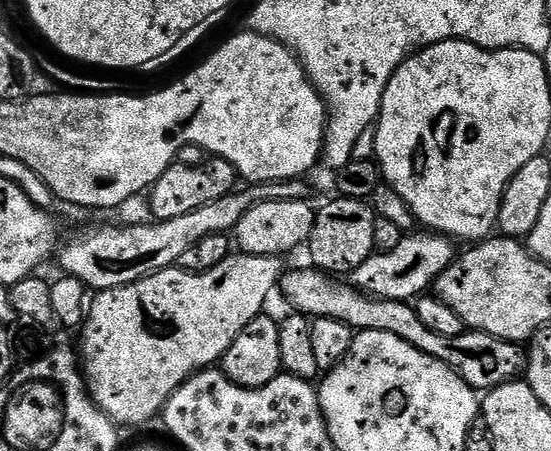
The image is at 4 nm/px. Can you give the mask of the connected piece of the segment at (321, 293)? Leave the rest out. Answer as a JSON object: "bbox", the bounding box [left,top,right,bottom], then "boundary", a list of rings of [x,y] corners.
{"bbox":[280,270,528,393],"boundary":[[[287,270],[280,284],[280,295],[294,306],[291,308],[299,315],[314,319],[332,317],[336,321],[344,321],[354,328],[355,332],[392,333],[392,337],[400,337],[400,341],[408,341],[408,345],[420,349],[420,353],[428,353],[444,361],[468,386],[479,393],[488,392],[493,387],[505,383],[513,383],[525,376],[528,355],[523,344],[469,329],[456,337],[444,337],[444,333],[432,333],[432,329],[426,328],[420,321],[417,306],[409,302],[401,303],[391,299],[378,299],[375,295],[366,295],[341,278],[325,271],[309,270]]]}

